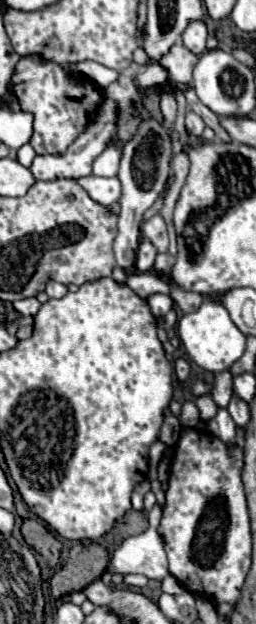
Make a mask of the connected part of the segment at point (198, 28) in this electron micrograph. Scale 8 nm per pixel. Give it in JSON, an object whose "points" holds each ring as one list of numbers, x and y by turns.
{"points":[[203,21,189,23,189,27,183,33,183,45,193,53,201,55,205,53,205,41,207,41,207,27]]}

